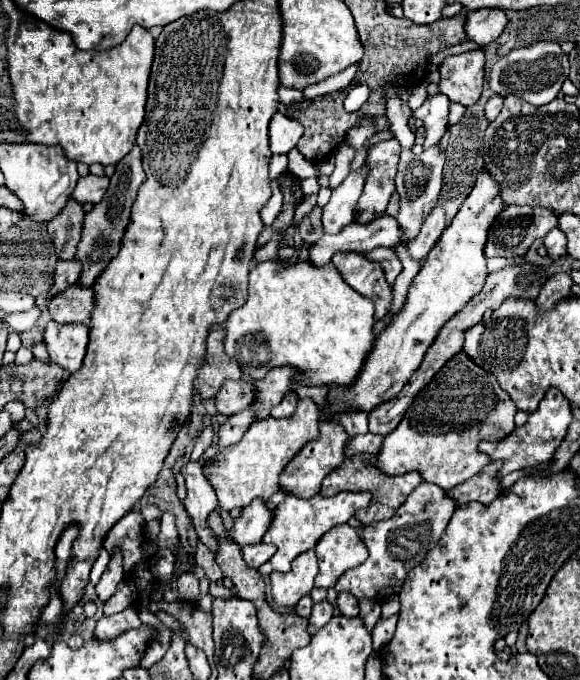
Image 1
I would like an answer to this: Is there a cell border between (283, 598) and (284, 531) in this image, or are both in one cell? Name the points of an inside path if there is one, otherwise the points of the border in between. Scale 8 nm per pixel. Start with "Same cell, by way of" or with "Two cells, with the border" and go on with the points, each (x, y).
Two cells, with the border (269, 575), (274, 571), (288, 572), (291, 570), (291, 562), (296, 557), (299, 557), (299, 554), (314, 549)

